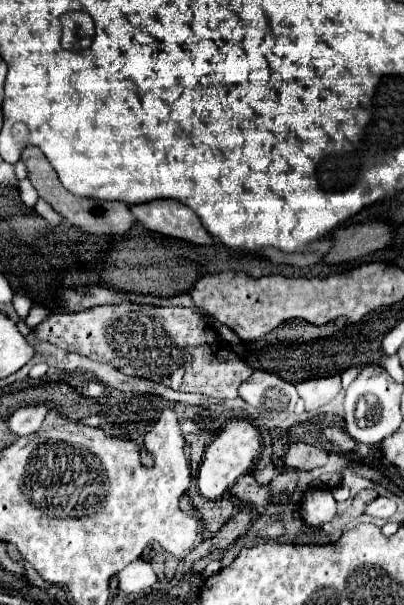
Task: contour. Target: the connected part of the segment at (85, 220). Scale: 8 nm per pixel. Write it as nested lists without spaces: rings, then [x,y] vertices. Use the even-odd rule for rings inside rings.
[[[27,145],[21,159],[27,165],[29,171],[29,179],[35,185],[37,193],[41,199],[45,199],[61,217],[65,217],[71,225],[83,229],[87,235],[97,235],[97,237],[105,237],[105,235],[127,235],[133,227],[133,215],[129,211],[129,207],[121,201],[97,201],[97,199],[83,199],[83,197],[75,197],[73,193],[69,193],[67,189],[63,189],[57,173],[51,169],[47,157],[37,149]]]

